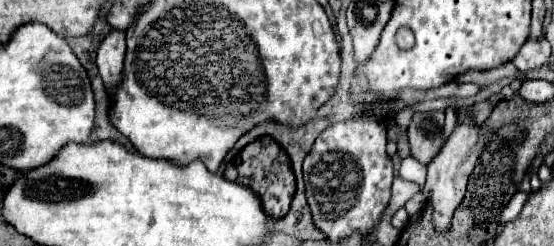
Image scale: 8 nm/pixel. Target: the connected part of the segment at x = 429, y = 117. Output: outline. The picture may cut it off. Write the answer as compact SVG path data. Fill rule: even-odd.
M417 112L409 124L409 146L411 156L421 162L429 164L445 144L443 140L443 112Z

